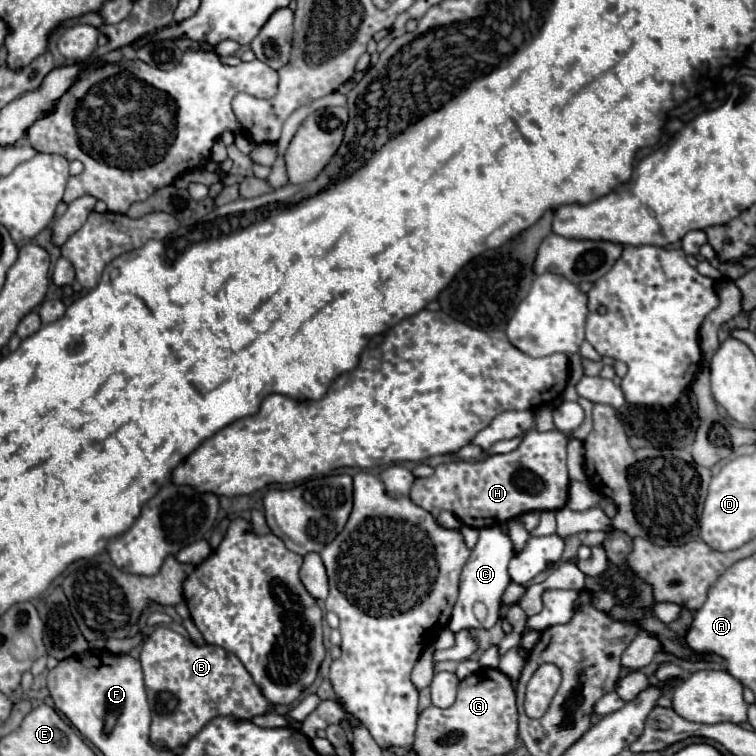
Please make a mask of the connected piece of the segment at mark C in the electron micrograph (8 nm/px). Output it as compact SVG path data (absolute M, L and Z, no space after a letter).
M501 527L479 529L479 541L471 549L471 557L467 559L463 573L461 573L459 599L453 607L453 615L447 625L450 631L456 633L461 630L461 627L489 629L499 621L499 599L511 581L507 573L507 565L513 555L515 555L515 547L509 535L501 531Z

